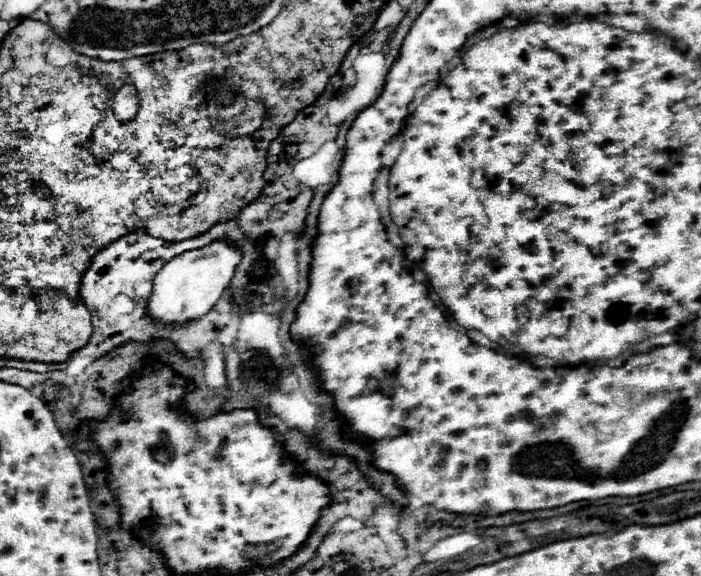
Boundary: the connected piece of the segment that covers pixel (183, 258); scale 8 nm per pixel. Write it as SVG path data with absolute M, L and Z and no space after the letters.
M225 238L213 240L211 244L199 250L189 250L175 256L159 270L159 274L153 280L153 290L149 296L149 314L157 320L173 324L205 316L233 280L235 268L241 262L241 258L243 250Z

